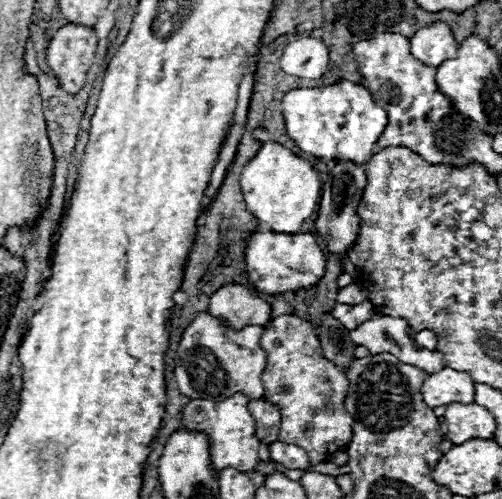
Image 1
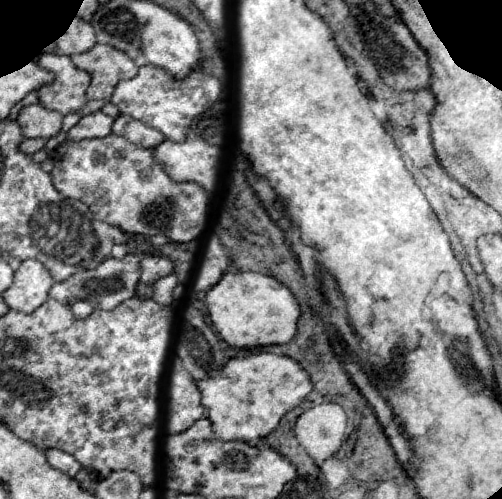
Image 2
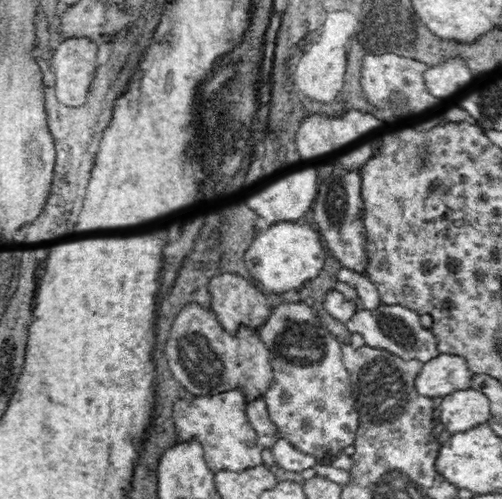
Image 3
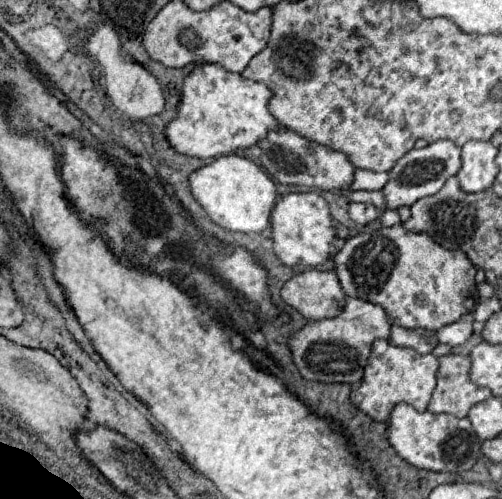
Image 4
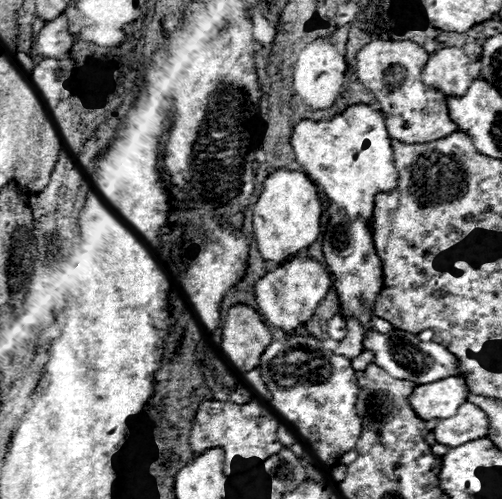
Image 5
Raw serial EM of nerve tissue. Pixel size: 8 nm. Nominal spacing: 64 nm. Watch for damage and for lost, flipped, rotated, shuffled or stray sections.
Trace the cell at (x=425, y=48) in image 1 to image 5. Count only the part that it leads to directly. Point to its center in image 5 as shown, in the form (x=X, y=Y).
(x=449, y=70)

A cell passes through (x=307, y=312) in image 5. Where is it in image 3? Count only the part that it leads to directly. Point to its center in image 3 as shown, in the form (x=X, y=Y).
(x=290, y=252)

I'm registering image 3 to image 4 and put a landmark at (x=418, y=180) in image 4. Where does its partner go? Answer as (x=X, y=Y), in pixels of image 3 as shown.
(x=397, y=338)

